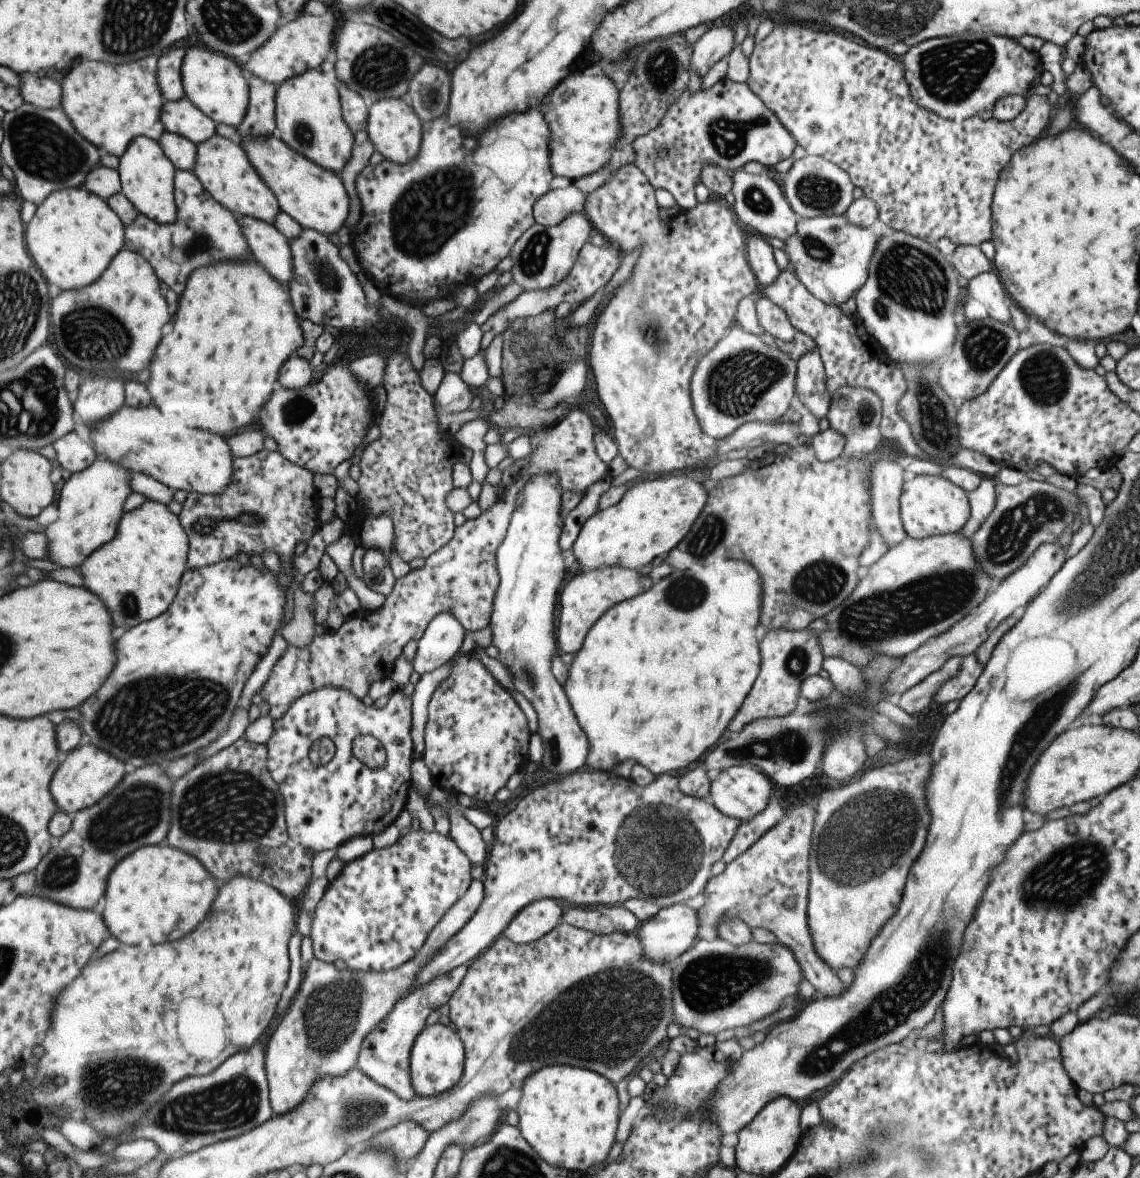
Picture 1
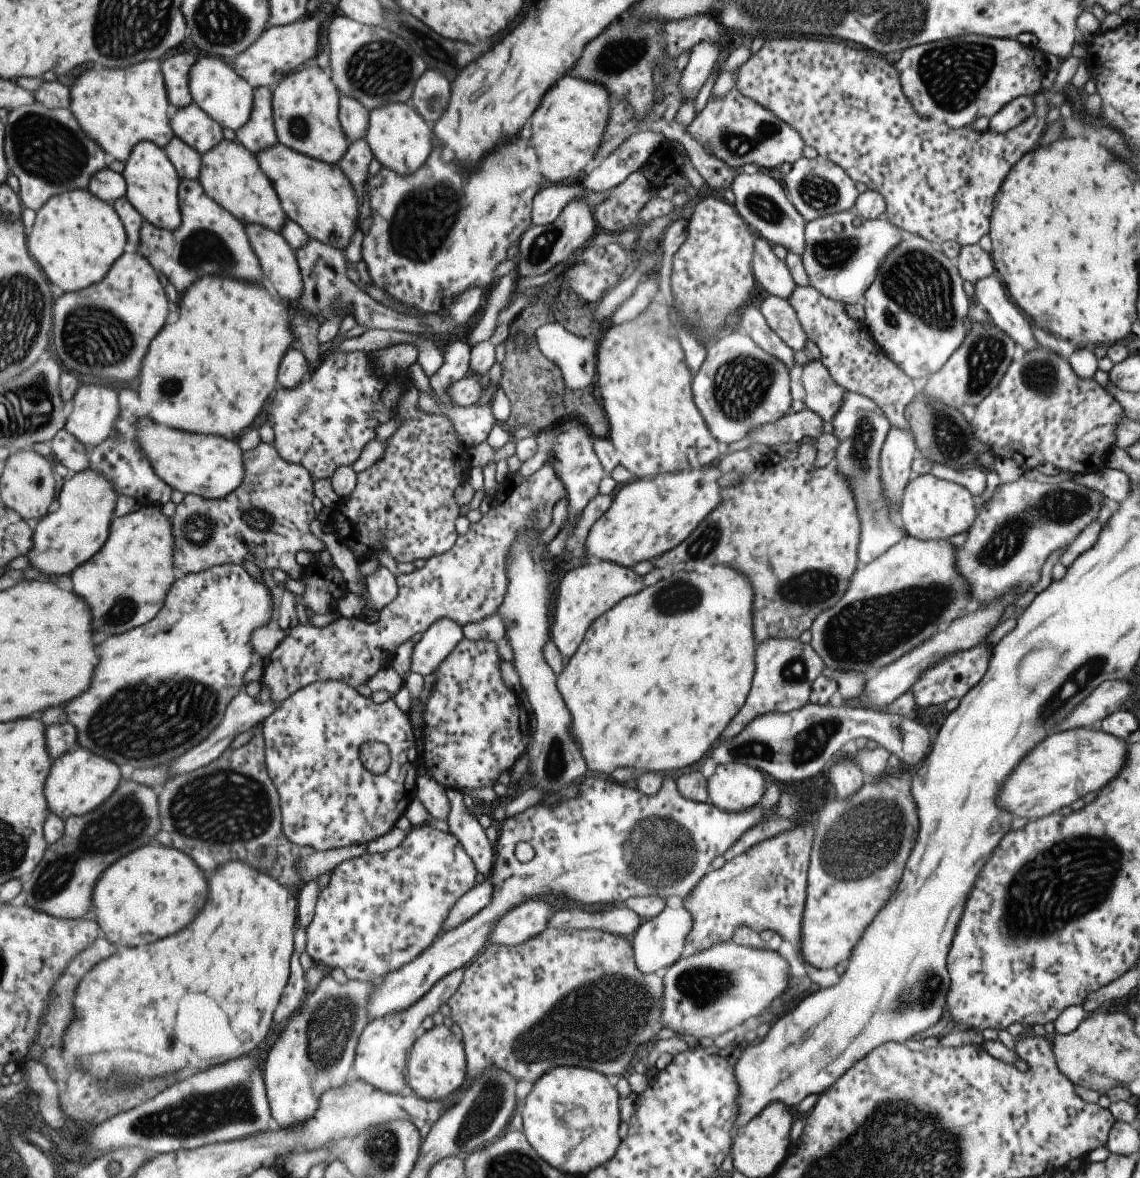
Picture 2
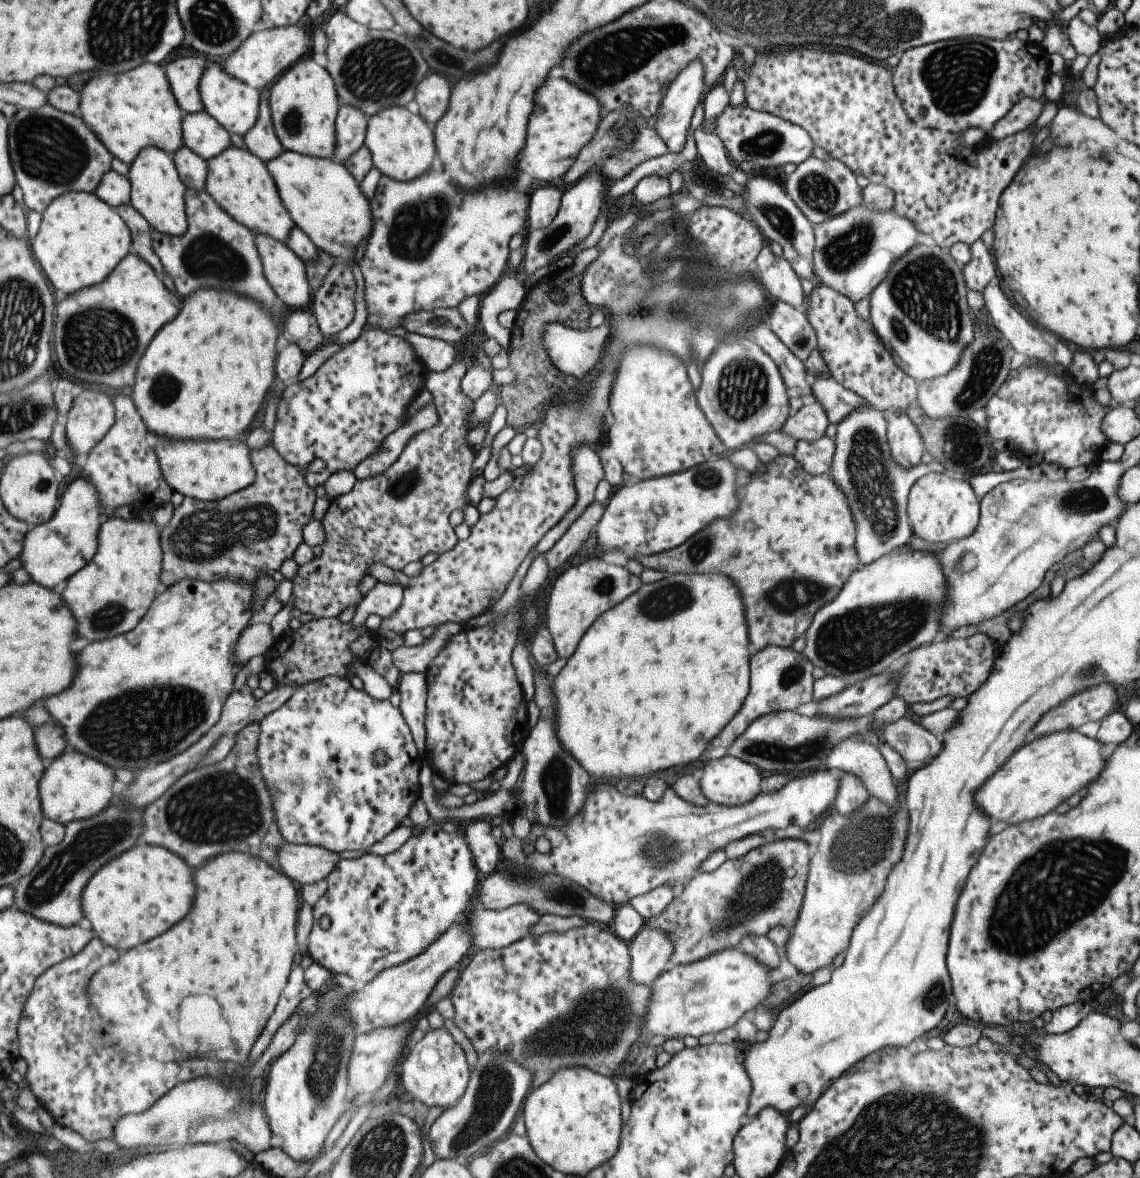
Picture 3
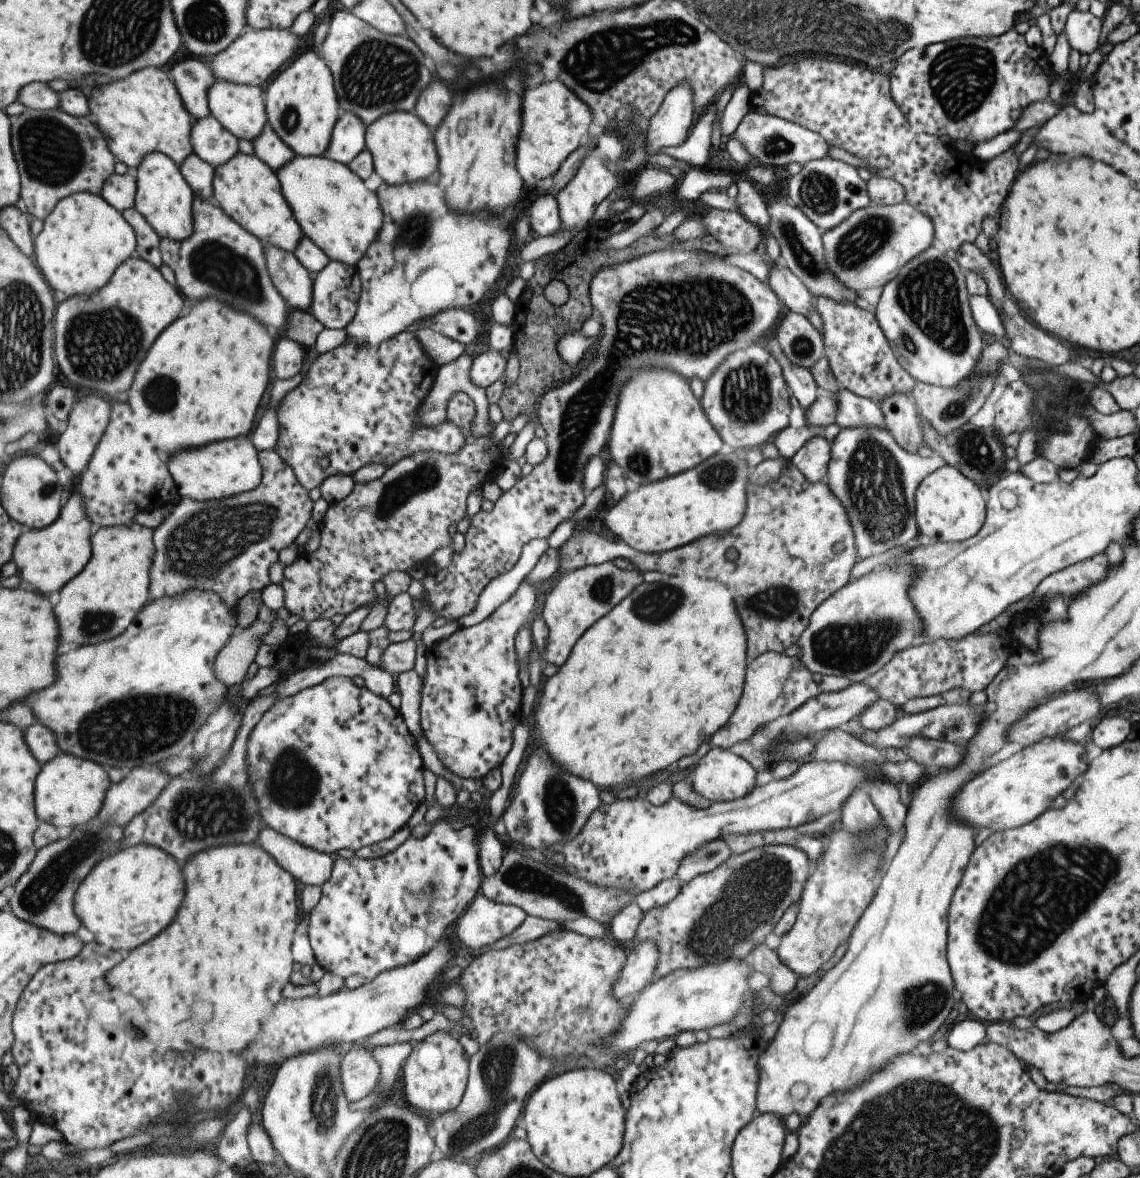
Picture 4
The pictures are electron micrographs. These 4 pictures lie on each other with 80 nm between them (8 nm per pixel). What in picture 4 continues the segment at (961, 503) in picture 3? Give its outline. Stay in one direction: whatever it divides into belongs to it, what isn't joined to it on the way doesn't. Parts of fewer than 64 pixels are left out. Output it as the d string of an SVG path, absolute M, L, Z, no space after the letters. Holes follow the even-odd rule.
M947 464L922 478L914 492L914 521L918 535L929 542L959 542L981 528L985 512L983 489Z

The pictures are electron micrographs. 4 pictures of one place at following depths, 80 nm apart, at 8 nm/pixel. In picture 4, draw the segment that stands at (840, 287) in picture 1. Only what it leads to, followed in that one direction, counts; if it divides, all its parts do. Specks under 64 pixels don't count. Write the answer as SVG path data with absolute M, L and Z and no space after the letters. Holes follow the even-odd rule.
M905 202L891 206L868 204L820 235L823 260L838 283L851 293L883 286L907 261L931 246L934 227L927 215Z

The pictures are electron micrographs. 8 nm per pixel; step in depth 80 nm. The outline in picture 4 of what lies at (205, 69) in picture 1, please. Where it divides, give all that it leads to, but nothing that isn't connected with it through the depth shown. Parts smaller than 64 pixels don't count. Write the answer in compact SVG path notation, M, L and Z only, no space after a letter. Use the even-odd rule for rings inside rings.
M217 79L214 88L209 92L211 114L223 123L237 138L255 142L269 124L266 109L266 92L259 86L222 81Z

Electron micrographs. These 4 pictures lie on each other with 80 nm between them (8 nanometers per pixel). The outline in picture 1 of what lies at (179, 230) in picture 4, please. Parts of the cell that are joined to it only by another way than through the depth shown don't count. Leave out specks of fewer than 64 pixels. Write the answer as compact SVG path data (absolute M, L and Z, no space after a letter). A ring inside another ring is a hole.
M148 136L134 138L126 148L126 153L119 158L117 169L122 180L122 191L131 199L140 213L155 219L155 222L175 222L178 213L175 181L179 168L166 155L166 150L163 150L160 141Z

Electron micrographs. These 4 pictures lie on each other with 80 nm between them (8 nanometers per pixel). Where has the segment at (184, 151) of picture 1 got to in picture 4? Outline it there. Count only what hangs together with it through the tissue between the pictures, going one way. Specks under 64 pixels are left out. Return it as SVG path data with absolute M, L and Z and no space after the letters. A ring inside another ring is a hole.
M193 152L181 164L181 170L186 181L194 188L194 192L204 199L213 200L215 167L205 162L197 153Z

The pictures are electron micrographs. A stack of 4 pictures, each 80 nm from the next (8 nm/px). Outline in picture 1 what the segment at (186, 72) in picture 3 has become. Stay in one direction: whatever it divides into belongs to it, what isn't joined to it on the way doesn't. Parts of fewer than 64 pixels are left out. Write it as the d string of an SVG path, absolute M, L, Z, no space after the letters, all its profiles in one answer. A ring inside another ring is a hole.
M171 48L158 62L158 81L166 101L178 101L186 96L182 81L182 64L185 48Z

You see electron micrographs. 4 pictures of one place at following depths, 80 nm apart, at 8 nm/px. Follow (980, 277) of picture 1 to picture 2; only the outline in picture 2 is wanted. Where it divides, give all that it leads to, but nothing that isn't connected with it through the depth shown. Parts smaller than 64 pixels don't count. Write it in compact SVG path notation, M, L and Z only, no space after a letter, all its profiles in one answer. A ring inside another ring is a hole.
M995 274L977 279L973 284L973 302L979 302L990 316L990 322L1010 336L1015 345L1019 344L1028 351L1039 347L1031 335L1025 315L1005 296L1000 281Z

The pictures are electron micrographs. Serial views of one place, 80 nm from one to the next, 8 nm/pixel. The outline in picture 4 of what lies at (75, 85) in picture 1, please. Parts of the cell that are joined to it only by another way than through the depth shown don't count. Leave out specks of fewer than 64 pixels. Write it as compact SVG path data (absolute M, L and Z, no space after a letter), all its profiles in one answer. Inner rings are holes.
M147 67L119 80L95 87L90 96L90 114L96 118L96 125L105 134L110 149L116 158L124 163L129 171L136 172L139 165L151 153L167 154L181 166L183 161L194 152L194 117L187 110L176 82L163 68Z

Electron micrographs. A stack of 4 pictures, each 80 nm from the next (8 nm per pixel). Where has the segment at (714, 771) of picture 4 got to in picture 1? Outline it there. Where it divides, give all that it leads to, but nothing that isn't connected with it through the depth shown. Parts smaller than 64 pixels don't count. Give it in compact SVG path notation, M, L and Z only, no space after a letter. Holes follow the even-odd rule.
M749 765L732 766L722 770L710 782L709 800L711 804L725 816L738 821L746 821L758 815L770 801L771 784L761 772Z

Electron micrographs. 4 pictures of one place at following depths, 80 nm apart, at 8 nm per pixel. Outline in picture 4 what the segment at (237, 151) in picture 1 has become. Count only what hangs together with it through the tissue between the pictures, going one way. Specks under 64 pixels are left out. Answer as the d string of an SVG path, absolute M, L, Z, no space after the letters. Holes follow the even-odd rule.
M240 150L237 156L225 164L215 167L213 179L213 200L231 218L246 227L251 234L283 250L294 251L299 248L306 232L295 218L286 196L283 194L281 179L277 172L257 155L248 155Z

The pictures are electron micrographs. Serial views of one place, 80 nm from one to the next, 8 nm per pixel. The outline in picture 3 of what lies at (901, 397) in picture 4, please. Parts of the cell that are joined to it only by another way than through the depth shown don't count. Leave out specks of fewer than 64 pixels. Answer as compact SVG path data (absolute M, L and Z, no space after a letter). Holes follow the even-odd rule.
M905 411L884 412L886 422L886 441L891 460L902 469L909 469L921 460L924 444L916 426L907 418Z

